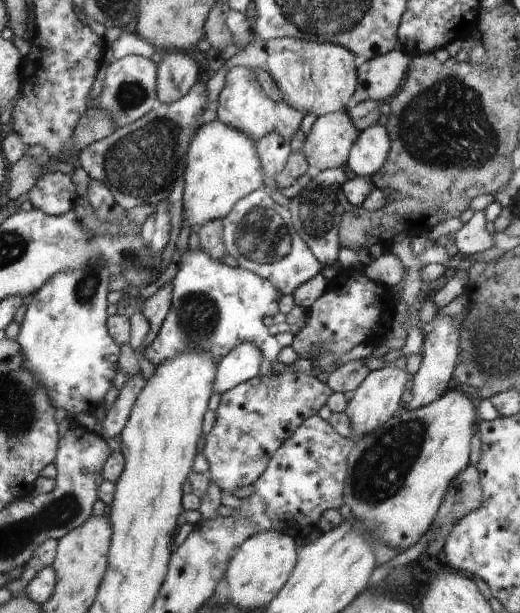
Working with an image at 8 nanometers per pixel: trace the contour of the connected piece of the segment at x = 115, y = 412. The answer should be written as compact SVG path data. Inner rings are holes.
M136 374L124 384L124 388L120 388L116 402L112 404L110 410L105 412L106 418L99 429L101 437L106 442L107 439L114 439L122 432L128 418L130 418L134 402L137 402L138 394L142 392L144 385L145 380L142 375Z

